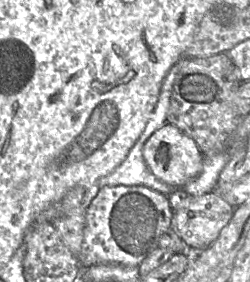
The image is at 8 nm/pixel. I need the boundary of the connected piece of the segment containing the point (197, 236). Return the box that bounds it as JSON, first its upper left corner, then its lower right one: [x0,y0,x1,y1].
[172,192,234,252]

